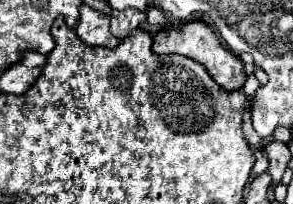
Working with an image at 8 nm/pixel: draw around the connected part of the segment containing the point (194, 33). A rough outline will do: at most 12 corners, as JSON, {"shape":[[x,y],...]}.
{"shape":[[205,22],[153,36],[155,54],[203,64],[227,92],[243,88],[243,62]]}

